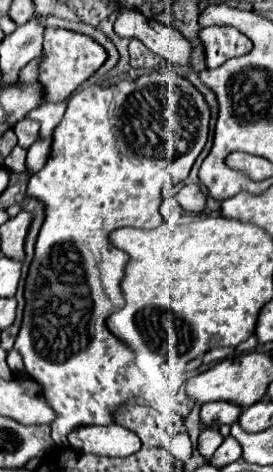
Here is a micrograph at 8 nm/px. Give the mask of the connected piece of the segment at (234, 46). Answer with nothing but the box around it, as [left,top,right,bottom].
[199,26,253,68]

